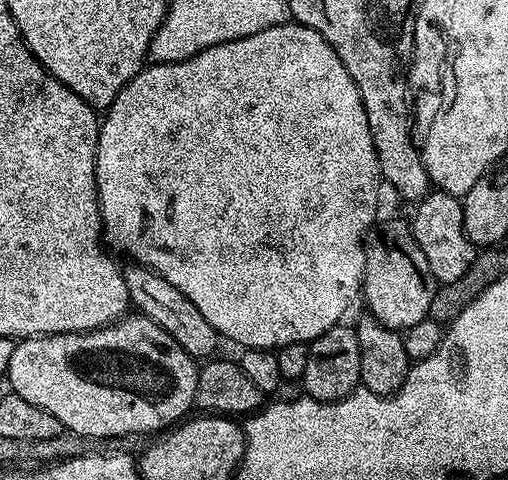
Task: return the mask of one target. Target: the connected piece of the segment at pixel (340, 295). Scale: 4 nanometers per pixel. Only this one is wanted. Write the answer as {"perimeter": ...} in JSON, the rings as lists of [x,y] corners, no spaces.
{"perimeter":[[[294,22],[278,24],[269,30],[249,34],[240,40],[209,46],[205,50],[193,54],[193,58],[185,58],[181,62],[151,64],[144,67],[143,71],[138,72],[120,90],[110,108],[106,109],[99,126],[99,141],[95,155],[95,189],[99,195],[99,215],[103,218],[103,234],[106,243],[112,249],[120,248],[125,255],[131,256],[127,258],[130,258],[134,263],[141,264],[144,268],[152,268],[158,276],[165,278],[173,286],[177,286],[177,290],[181,290],[181,294],[185,294],[185,298],[189,298],[189,302],[193,302],[193,306],[197,306],[197,310],[201,310],[205,322],[209,322],[209,326],[213,326],[213,330],[217,330],[224,341],[232,340],[233,343],[239,344],[240,349],[278,350],[287,344],[307,344],[321,334],[325,334],[325,330],[336,327],[342,321],[339,319],[346,314],[347,307],[354,300],[358,301],[361,296],[363,271],[365,270],[365,250],[367,249],[365,241],[368,232],[371,231],[377,220],[375,211],[379,208],[379,184],[381,185],[379,159],[373,146],[373,134],[369,130],[369,118],[365,118],[365,106],[361,102],[361,94],[357,90],[353,78],[349,78],[349,70],[345,70],[341,58],[337,58],[337,50],[333,50],[333,46],[329,46],[329,42],[325,42],[325,38],[321,38],[321,34],[317,30],[304,24]]]}

